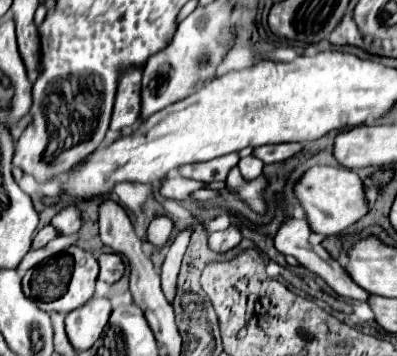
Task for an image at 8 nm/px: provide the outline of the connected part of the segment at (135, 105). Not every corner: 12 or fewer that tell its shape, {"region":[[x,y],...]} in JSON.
{"region":[[127,70],[117,88],[111,130],[141,116],[141,70]]}

